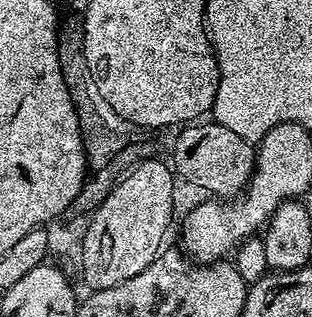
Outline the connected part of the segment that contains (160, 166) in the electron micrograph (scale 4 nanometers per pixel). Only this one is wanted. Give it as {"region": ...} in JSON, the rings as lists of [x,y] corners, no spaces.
{"region":[[[148,158],[125,174],[97,210],[92,211],[93,219],[84,227],[79,261],[90,291],[115,288],[115,284],[123,284],[131,276],[139,276],[166,245],[165,233],[173,222],[175,174],[168,161]]]}

